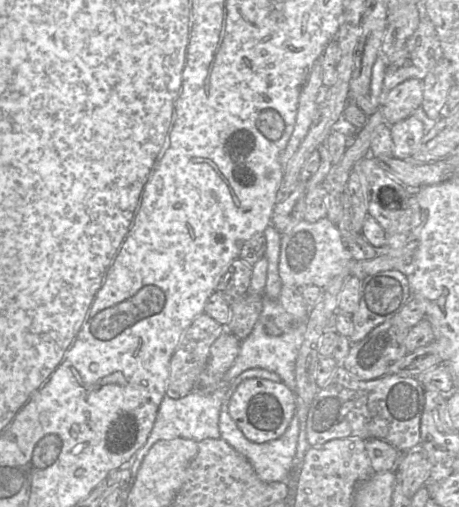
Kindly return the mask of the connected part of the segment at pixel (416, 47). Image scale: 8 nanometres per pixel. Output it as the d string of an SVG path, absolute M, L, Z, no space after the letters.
M421 16L417 29L399 51L398 59L388 62L388 68L383 80L383 95L407 79L423 80L441 58L443 58L443 52L434 25L428 16Z

